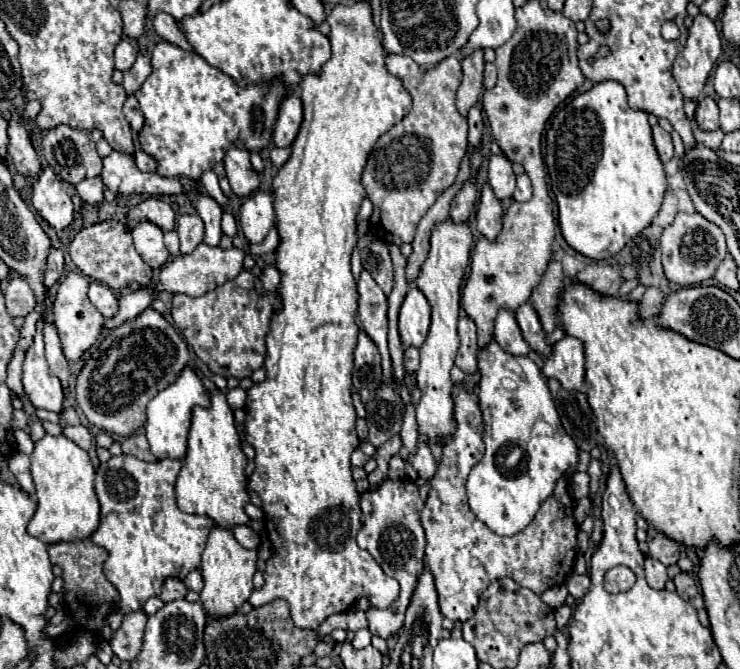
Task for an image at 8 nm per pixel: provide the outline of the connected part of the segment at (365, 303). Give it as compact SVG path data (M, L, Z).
M362 270L360 280L358 280L358 318L364 328L364 332L372 338L372 342L378 346L380 356L382 356L382 370L384 370L384 382L390 380L392 376L392 360L388 354L388 342L386 342L386 332L388 332L388 302L380 286L372 280L372 276Z

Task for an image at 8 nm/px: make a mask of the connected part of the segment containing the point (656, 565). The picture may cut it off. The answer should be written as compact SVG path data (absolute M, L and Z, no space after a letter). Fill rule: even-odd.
M646 558L644 562L644 570L646 570L646 580L652 588L656 590L662 590L666 580L668 580L668 574L666 574L666 566L654 558Z

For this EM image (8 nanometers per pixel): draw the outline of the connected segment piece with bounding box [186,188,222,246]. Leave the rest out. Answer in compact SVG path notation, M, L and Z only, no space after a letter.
M190 188L186 190L186 196L192 200L198 216L204 220L204 242L208 246L218 246L222 230L220 230L220 218L222 218L222 208L218 206L218 202L200 192L198 188Z

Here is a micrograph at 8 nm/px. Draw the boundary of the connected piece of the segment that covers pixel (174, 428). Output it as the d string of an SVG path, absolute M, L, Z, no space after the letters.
M188 366L180 372L178 380L170 384L166 390L158 392L150 404L148 404L148 420L144 426L146 438L150 442L150 452L156 456L156 460L176 458L182 460L186 456L186 438L190 430L190 416L194 406L208 406L208 394L196 372Z

